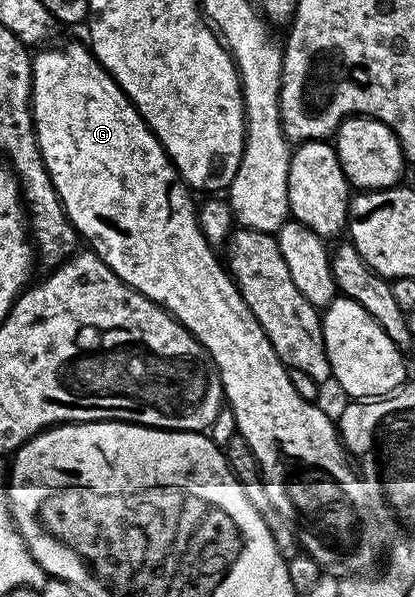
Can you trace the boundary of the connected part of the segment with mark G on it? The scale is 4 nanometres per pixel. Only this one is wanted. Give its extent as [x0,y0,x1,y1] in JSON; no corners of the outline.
[30,43,378,574]

